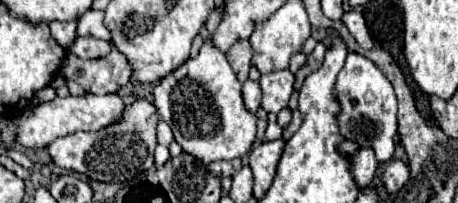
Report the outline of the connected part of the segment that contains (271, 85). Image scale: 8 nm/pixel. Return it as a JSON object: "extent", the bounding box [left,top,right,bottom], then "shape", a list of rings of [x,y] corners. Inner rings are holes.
{"extent":[261,69,293,113],"shape":[[[289,69],[285,71],[275,71],[269,75],[261,77],[261,87],[263,87],[263,103],[261,107],[267,113],[279,113],[283,107],[287,107],[289,97],[293,93],[293,73]]]}

